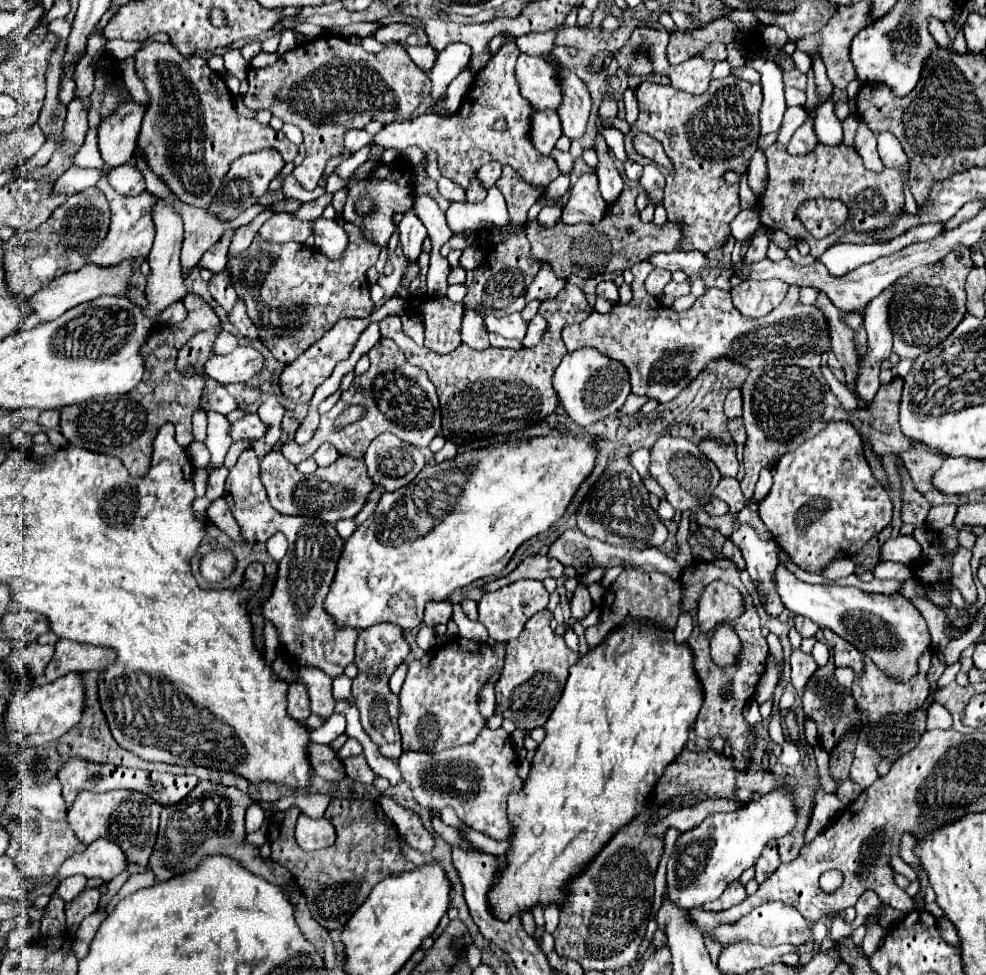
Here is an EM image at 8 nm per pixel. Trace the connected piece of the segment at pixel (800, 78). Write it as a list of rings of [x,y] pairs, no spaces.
[[[790,70],[790,72],[784,72],[784,80],[786,84],[794,86],[794,88],[800,88],[800,90],[806,90],[806,74],[802,74],[800,70]]]

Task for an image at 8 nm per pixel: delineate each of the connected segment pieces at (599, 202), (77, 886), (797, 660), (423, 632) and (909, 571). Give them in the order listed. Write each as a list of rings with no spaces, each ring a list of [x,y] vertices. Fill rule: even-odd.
[[[586,172],[576,180],[576,184],[570,190],[568,202],[562,208],[562,220],[564,224],[596,224],[598,220],[602,220],[604,208],[606,202],[602,200],[598,190],[598,178],[594,172]]]
[[[72,876],[68,880],[62,880],[60,886],[56,888],[56,892],[60,894],[60,898],[64,902],[70,902],[74,896],[78,896],[86,888],[86,880],[88,880],[86,876]]]
[[[796,648],[796,650],[792,650],[790,666],[792,666],[792,684],[794,684],[796,692],[802,694],[804,692],[804,684],[808,682],[812,672],[816,672],[818,664],[812,660],[810,654],[804,654],[800,648]]]
[[[420,626],[420,630],[418,630],[418,634],[416,634],[416,644],[424,650],[424,652],[428,652],[428,650],[432,650],[434,646],[436,646],[436,634],[434,634],[434,630],[430,630],[428,626]]]
[[[886,561],[878,564],[872,571],[877,579],[896,579],[906,581],[914,577],[914,570],[910,564]]]

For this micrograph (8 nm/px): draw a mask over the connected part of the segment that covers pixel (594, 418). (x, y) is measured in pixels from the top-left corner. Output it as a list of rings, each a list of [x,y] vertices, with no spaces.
[[[586,348],[568,352],[562,358],[560,366],[554,372],[552,386],[556,390],[558,402],[562,404],[564,412],[580,428],[586,428],[610,414],[616,414],[630,394],[628,370],[622,364],[608,360],[608,356],[600,356],[600,352],[592,352]]]

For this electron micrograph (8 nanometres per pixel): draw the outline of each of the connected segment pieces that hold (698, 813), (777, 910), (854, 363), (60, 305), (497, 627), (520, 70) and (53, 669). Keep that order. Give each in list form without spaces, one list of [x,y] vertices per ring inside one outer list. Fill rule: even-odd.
[[[707,799],[692,807],[671,811],[660,822],[651,824],[647,831],[652,835],[664,834],[669,827],[678,829],[681,833],[700,825],[703,820],[711,814],[721,812],[732,812],[743,806],[741,801],[727,799]]]
[[[768,902],[768,904],[754,908],[748,916],[740,918],[736,924],[722,924],[720,928],[716,928],[716,932],[712,932],[710,938],[720,942],[722,946],[730,944],[732,940],[748,940],[748,942],[756,942],[756,944],[764,944],[764,946],[778,946],[778,944],[802,946],[812,940],[812,932],[800,912],[796,912],[794,908],[788,908],[786,904],[780,904],[780,902]]]
[[[820,294],[816,300],[816,306],[824,312],[828,322],[828,336],[830,336],[830,350],[842,364],[846,372],[846,384],[854,392],[856,382],[856,368],[858,368],[858,354],[854,352],[854,332],[852,328],[842,320],[842,312],[830,302],[826,294]]]
[[[128,260],[128,264],[120,264],[120,268],[116,268],[116,272],[100,272],[100,268],[84,266],[78,272],[64,274],[64,276],[52,280],[48,286],[38,290],[36,294],[28,296],[26,298],[28,308],[34,316],[38,316],[40,322],[50,322],[50,320],[56,320],[58,316],[62,316],[66,310],[70,310],[70,308],[74,308],[82,302],[90,302],[98,296],[104,296],[104,294],[124,296],[126,294],[126,284],[132,276],[132,264],[134,264],[134,260]]]
[[[518,580],[496,592],[488,592],[478,602],[478,622],[482,622],[488,634],[498,642],[510,642],[520,636],[524,624],[548,604],[548,592],[540,580]]]
[[[520,54],[516,64],[520,94],[536,108],[556,110],[560,104],[560,86],[556,84],[554,68],[540,56]]]
[[[58,640],[56,652],[50,660],[50,664],[44,670],[44,678],[48,682],[56,680],[56,676],[66,676],[68,672],[90,672],[90,670],[102,670],[106,664],[112,664],[116,654],[108,648],[92,646],[92,644],[80,644],[74,640]]]

